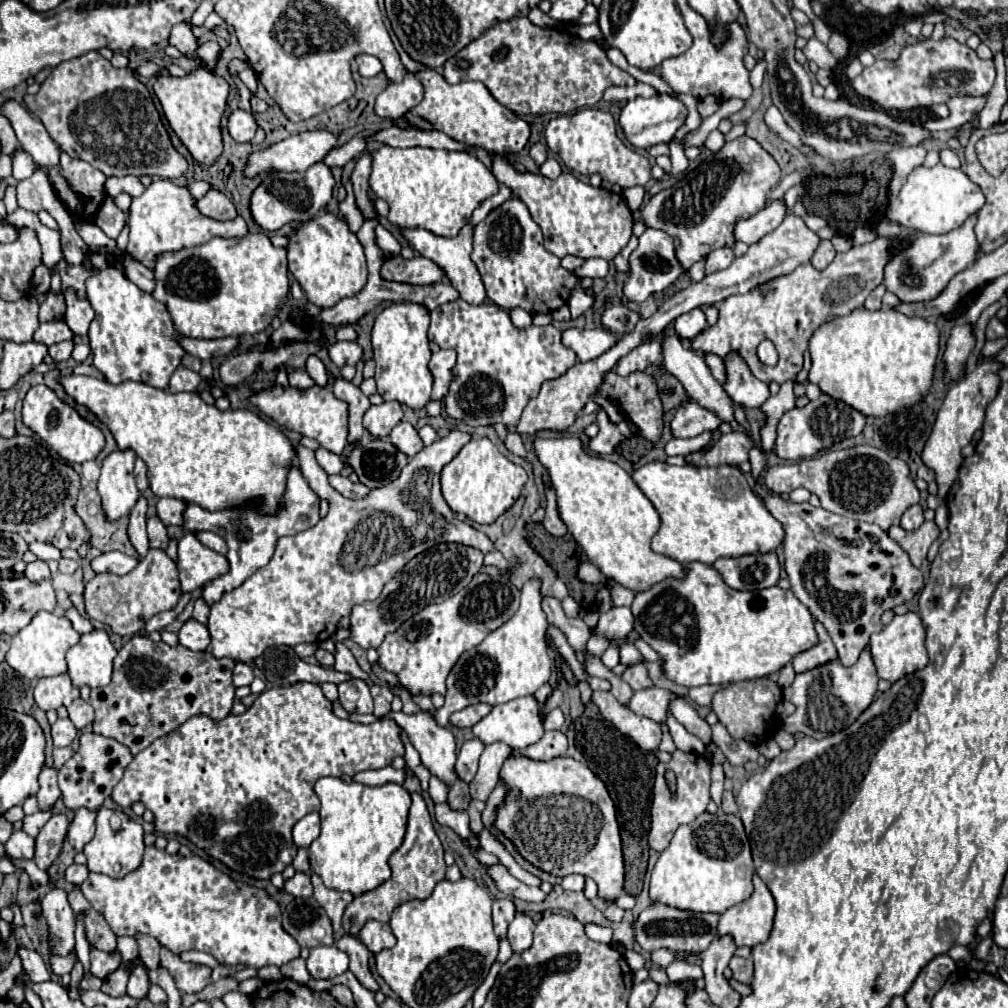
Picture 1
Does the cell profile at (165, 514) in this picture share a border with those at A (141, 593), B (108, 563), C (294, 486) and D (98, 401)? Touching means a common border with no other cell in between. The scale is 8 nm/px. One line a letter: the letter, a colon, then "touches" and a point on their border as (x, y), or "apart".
A: apart
B: apart
C: touches (182, 513)
D: touches (173, 497)

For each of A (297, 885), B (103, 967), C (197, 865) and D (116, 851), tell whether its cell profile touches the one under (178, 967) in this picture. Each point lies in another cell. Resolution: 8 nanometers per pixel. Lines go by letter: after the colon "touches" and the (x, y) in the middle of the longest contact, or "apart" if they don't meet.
A: apart
B: apart
C: touches (170, 950)
D: apart

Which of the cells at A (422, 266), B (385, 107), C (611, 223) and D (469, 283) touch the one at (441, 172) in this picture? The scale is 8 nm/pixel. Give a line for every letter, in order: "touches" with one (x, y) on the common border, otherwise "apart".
A: apart
B: apart
C: touches (494, 176)
D: touches (431, 231)

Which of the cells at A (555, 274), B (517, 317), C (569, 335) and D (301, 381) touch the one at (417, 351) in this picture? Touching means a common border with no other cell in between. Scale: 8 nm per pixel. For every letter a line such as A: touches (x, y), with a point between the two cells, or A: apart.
A: apart
B: apart
C: apart
D: apart

